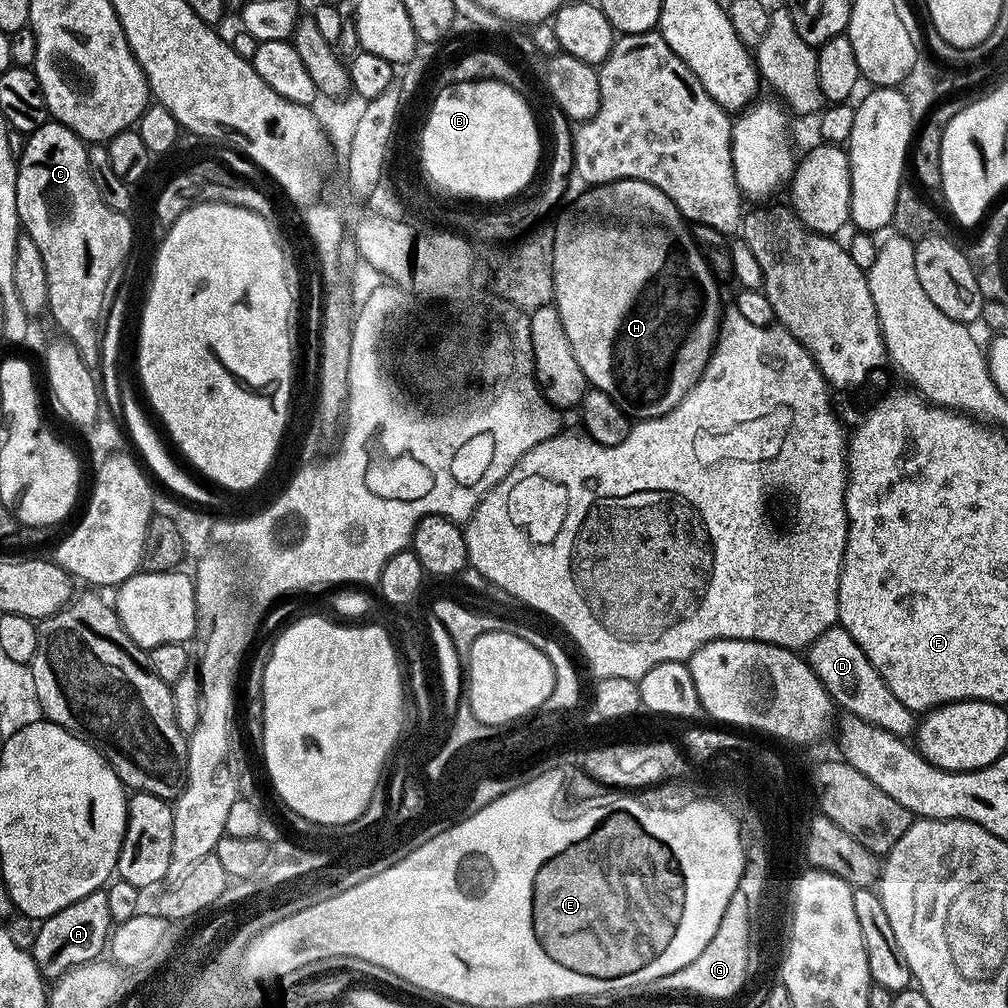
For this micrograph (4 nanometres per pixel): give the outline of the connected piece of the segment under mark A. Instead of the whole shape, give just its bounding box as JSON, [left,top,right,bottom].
[30,891,113,965]

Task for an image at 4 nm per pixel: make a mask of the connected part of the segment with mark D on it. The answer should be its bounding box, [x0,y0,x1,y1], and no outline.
[806,624,918,737]

